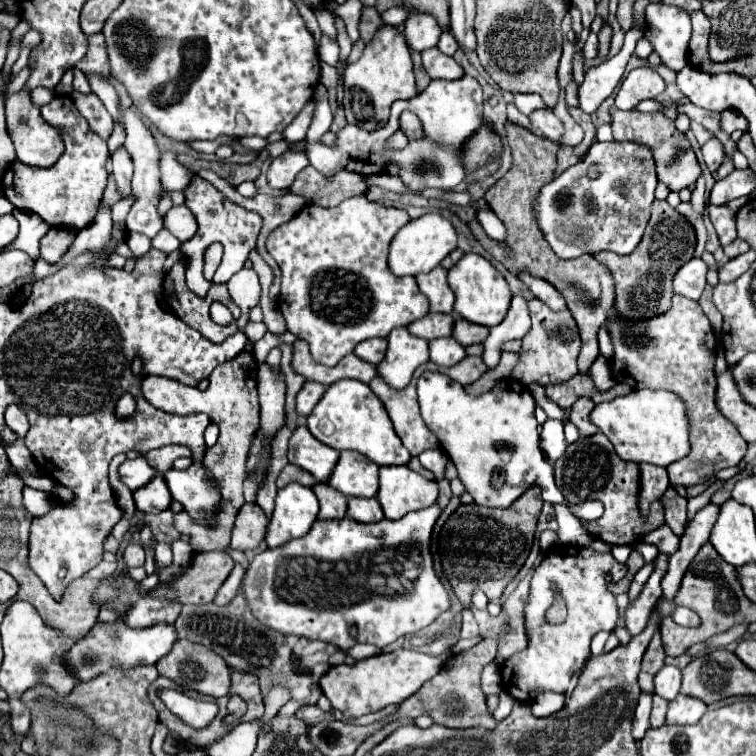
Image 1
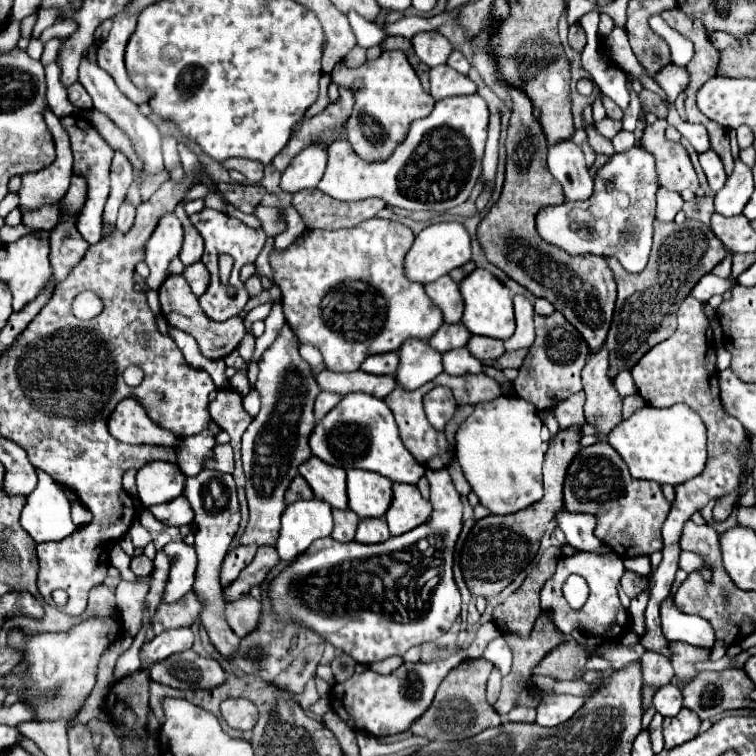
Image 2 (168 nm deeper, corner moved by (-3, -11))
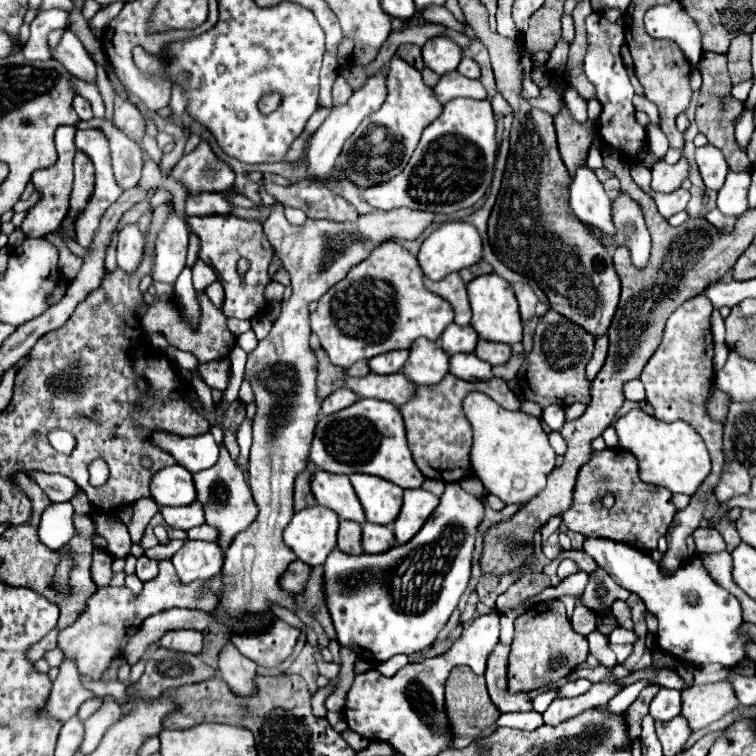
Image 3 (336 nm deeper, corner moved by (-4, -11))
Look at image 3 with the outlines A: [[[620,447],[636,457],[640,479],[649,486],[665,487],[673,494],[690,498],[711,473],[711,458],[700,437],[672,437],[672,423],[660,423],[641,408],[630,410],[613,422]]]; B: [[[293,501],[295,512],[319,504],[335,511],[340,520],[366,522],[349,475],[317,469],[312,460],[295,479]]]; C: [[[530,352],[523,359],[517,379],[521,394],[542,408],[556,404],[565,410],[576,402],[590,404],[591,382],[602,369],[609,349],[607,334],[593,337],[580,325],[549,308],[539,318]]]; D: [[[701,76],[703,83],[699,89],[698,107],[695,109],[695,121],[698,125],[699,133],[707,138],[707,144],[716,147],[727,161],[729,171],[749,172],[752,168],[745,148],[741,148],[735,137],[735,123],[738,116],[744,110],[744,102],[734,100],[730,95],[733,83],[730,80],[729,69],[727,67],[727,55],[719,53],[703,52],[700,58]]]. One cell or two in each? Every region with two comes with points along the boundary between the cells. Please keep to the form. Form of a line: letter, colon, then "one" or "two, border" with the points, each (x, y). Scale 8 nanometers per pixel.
A: one
B: two, border (317, 469), (310, 479), (311, 492), (317, 503)
C: two, border (595, 338), (593, 351), (584, 372), (590, 382)
D: one

